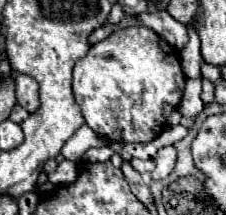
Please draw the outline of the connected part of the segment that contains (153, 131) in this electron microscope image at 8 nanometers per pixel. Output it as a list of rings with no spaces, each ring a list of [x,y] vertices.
[[[145,25],[115,29],[109,37],[95,43],[89,53],[75,63],[73,95],[81,107],[85,123],[103,139],[119,143],[151,143],[167,129],[167,117],[177,109],[185,87],[185,73],[179,65],[177,49]]]

